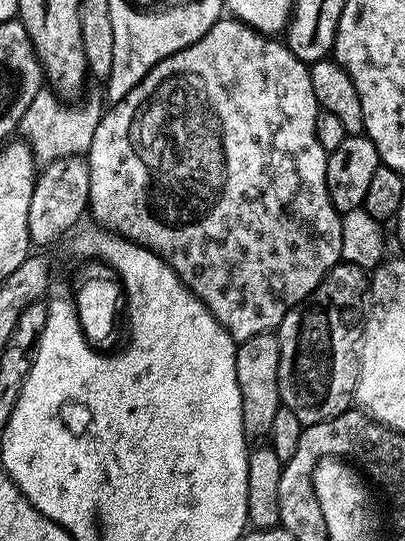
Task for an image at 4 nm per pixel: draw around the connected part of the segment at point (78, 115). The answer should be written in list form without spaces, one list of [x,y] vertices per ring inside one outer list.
[[[41,90],[20,119],[19,135],[28,141],[37,161],[44,164],[67,156],[84,156],[94,142],[94,130],[98,130],[102,115],[102,108],[96,104],[71,108],[68,104],[60,104],[59,99],[61,97],[55,91]]]

